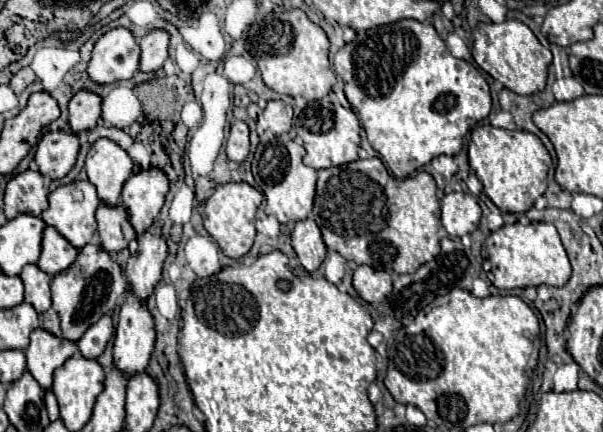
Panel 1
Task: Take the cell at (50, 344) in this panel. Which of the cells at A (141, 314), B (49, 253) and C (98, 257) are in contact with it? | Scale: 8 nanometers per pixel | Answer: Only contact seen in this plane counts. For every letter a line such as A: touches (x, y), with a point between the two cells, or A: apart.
A: apart
B: apart
C: touches (57, 336)

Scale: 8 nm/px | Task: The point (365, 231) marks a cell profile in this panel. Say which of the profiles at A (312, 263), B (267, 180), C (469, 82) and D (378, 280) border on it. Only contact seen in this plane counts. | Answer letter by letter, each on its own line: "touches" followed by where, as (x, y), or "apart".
A: touches (320, 231)
B: touches (315, 193)
C: touches (393, 174)
D: touches (374, 267)

